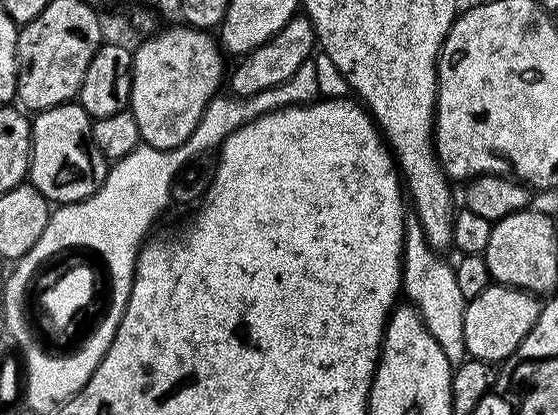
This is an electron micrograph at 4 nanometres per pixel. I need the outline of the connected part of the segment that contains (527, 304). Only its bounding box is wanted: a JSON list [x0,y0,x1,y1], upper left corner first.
[464,283,540,362]

